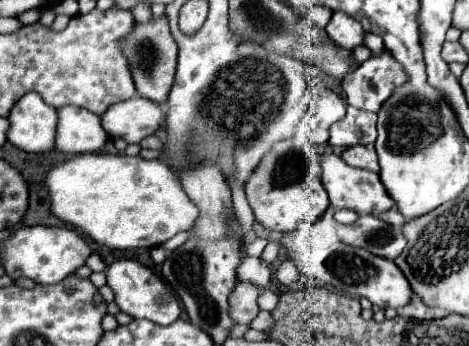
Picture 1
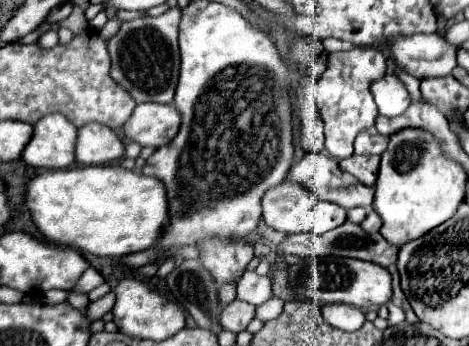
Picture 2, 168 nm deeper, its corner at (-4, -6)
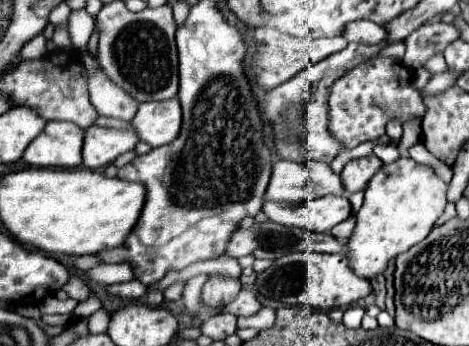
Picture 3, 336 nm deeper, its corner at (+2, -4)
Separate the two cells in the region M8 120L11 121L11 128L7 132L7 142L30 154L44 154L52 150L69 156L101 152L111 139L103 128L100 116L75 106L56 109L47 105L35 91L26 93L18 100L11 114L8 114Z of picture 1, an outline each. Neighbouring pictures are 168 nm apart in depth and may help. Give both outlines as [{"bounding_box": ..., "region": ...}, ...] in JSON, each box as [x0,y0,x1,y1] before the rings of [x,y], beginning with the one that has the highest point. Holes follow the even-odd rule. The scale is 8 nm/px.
[{"bounding_box":[7,91,58,154],"region":[[[31,91],[23,95],[11,114],[11,128],[7,142],[30,154],[52,152],[56,147],[58,110],[45,103],[39,93]]]},{"bounding_box":[55,106,111,155],"region":[[[75,106],[58,110],[55,150],[67,155],[101,152],[111,139],[100,116]]]}]

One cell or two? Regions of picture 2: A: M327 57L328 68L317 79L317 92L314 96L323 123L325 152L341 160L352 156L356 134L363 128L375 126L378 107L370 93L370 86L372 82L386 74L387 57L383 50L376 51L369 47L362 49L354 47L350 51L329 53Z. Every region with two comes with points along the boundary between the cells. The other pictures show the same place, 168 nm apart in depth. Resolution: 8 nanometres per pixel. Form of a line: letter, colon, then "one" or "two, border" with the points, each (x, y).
A: one

